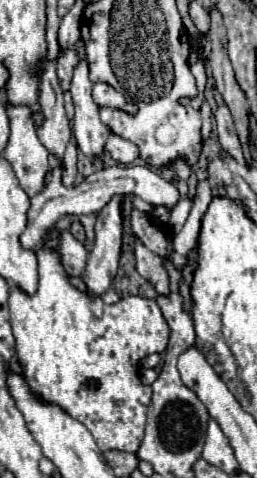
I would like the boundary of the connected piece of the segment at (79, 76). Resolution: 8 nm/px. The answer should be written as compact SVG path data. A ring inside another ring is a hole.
M82 40L76 44L76 50L80 56L80 64L74 70L74 78L70 86L70 94L76 108L76 114L72 120L72 134L76 138L78 148L88 158L96 158L96 156L102 156L104 152L104 144L110 136L110 128L102 124L98 116L98 106L92 100L92 82L88 78L88 64L84 58Z

